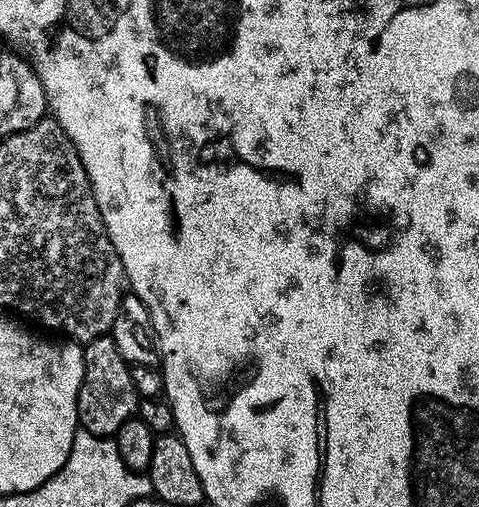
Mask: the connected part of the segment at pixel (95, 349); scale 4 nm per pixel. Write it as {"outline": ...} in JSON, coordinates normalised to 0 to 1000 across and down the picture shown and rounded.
{"outline":[[[232,661],[175,680],[175,738],[163,771],[163,838],[173,852],[232,864],[265,828],[286,821],[288,777],[269,714],[246,692]]]}

